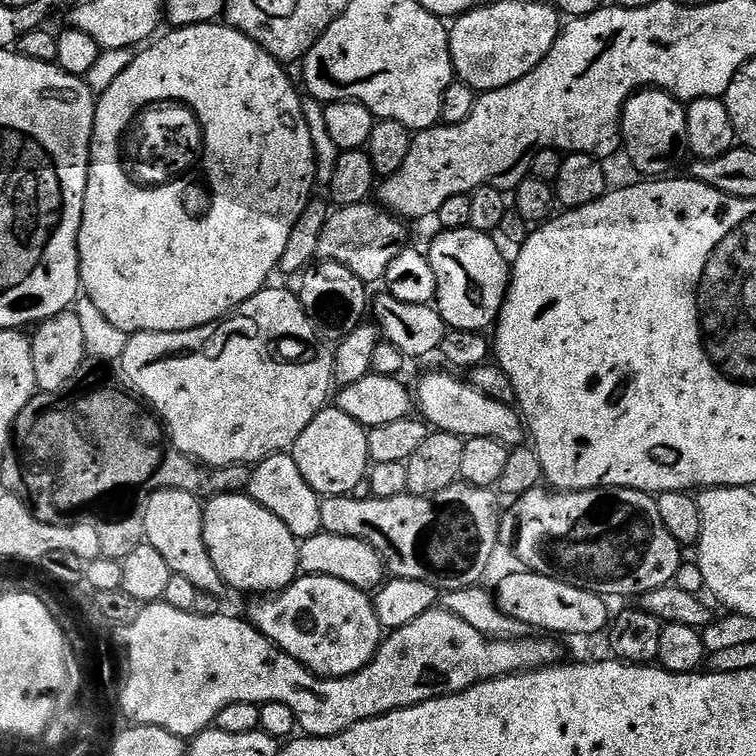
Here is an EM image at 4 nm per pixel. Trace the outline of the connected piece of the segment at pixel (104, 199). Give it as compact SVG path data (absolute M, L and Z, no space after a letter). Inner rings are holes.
M213 22L211 24L199 24L198 26L190 26L189 28L172 28L169 36L161 35L155 42L149 43L143 50L137 51L132 57L130 66L126 66L126 70L120 75L112 85L110 90L106 90L97 99L96 117L94 118L94 126L92 127L92 153L88 159L88 181L86 182L86 194L84 195L84 209L82 210L82 226L78 234L78 254L80 255L80 283L82 285L83 295L90 302L94 302L94 306L98 306L98 310L102 310L103 316L113 326L118 326L118 330L129 334L137 332L185 332L186 330L194 330L201 328L207 324L215 324L217 320L224 319L225 316L236 311L240 305L246 303L254 294L258 294L269 283L268 280L279 269L282 253L286 251L286 242L290 238L290 232L294 229L294 224L298 222L298 218L302 217L302 212L306 210L308 201L313 199L314 192L312 188L317 187L316 182L316 155L314 154L314 142L310 138L310 126L306 126L306 114L302 114L302 96L296 93L296 88L292 85L292 80L287 76L285 65L276 60L262 46L258 46L258 42L254 42L246 34L242 34L237 28L231 28L227 22ZM188 104L196 104L196 112L200 112L200 120L204 120L204 128L208 128L208 168L188 168L190 162L182 162L182 166L186 164L186 168L162 168L162 156L160 156L160 146L158 146L158 138L150 136L152 126L156 124L156 118L166 118L168 114L188 114Z

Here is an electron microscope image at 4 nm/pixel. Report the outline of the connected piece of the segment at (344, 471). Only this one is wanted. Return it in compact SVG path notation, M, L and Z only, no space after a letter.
M326 406L302 430L302 434L292 445L290 455L298 462L298 470L302 470L302 478L310 482L310 486L321 497L347 496L352 494L358 482L369 475L370 461L368 459L368 434L366 429L350 414L341 408Z

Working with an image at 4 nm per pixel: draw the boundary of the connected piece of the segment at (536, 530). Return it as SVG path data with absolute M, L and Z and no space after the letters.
M539 486L530 489L528 493L519 497L513 504L516 505L509 512L507 509L500 517L500 534L505 541L512 540L512 548L516 551L517 558L524 563L521 565L529 572L537 572L543 576L561 580L570 586L593 592L605 598L613 598L612 596L633 596L633 598L639 598L650 590L658 590L662 586L673 583L676 579L682 563L682 557L680 557L682 545L672 537L670 530L666 530L666 525L662 523L662 514L658 514L655 495L639 492L633 488L591 488L585 492L562 492Z

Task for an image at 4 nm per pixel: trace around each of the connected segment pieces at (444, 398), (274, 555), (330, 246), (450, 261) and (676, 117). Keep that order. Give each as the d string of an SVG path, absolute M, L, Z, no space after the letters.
M432 372L414 388L418 412L433 429L449 432L461 438L494 438L505 446L520 446L526 440L526 425L517 409L511 404L494 402L485 392L479 392L471 383L459 380L459 375Z
M223 492L221 496L211 497L204 504L204 521L202 534L206 538L206 550L210 550L210 558L218 574L222 574L225 585L229 589L237 588L240 592L260 592L256 594L277 594L284 588L289 588L301 575L300 544L286 530L283 522L278 522L270 510L258 506L246 494L238 492Z
M376 202L340 206L329 215L322 228L316 255L320 260L333 260L346 266L346 270L358 274L364 284L379 285L390 262L394 262L394 258L398 258L398 254L409 243L407 227L409 225L401 217Z
M472 227L458 230L444 230L441 236L426 248L426 255L430 266L434 266L434 278L438 278L438 290L434 307L440 312L445 325L451 330L470 330L471 332L484 332L495 325L504 305L508 293L510 279L510 260L504 257L505 249L499 243L495 244L493 237L486 232L479 232Z
M646 88L635 92L624 103L624 112L620 115L620 135L622 148L628 151L632 164L641 172L644 178L664 178L680 160L680 155L685 155L688 135L686 134L686 108L676 97L669 92L662 92L658 88Z

